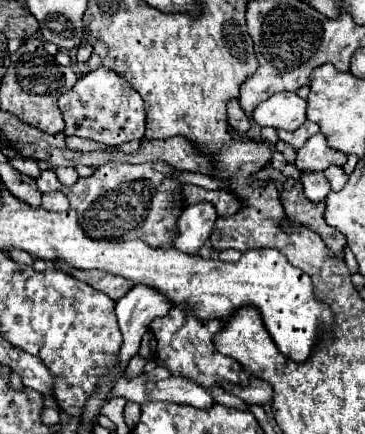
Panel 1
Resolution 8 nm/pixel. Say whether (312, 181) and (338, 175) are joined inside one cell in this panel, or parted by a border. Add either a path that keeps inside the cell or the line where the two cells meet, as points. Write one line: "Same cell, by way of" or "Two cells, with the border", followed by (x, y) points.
Two cells, with the border (324, 172), (326, 179), (329, 181), (331, 191)

